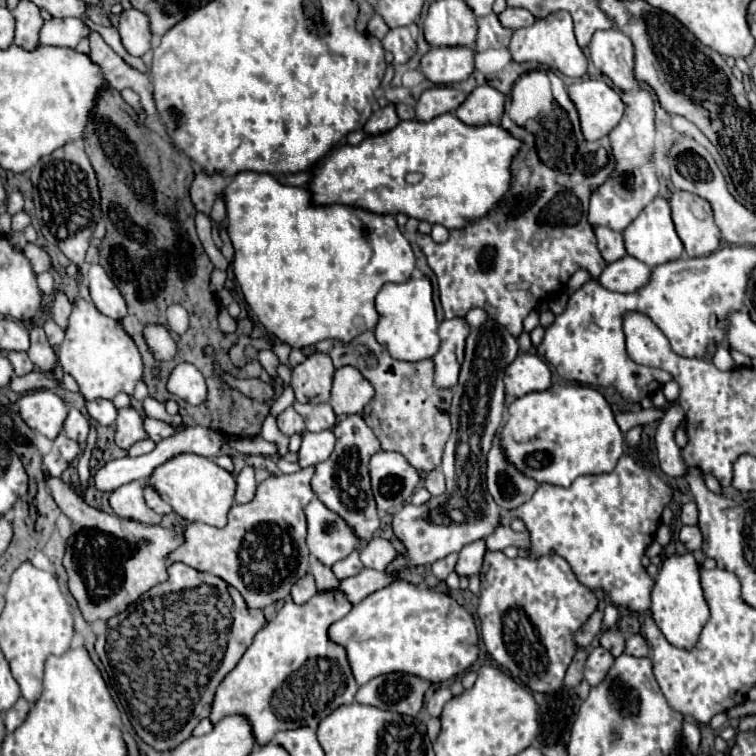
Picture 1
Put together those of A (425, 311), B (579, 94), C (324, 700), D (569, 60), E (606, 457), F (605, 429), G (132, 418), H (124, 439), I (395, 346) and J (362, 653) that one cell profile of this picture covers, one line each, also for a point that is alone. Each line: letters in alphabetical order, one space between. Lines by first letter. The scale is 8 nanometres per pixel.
A I
B
C
D
E F
G H
J

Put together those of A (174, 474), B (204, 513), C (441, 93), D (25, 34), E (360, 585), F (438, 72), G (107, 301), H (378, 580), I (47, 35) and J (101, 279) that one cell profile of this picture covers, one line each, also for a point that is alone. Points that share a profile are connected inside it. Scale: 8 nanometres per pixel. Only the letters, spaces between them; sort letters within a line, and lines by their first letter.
A B
C
D
E H
F
G J
I

